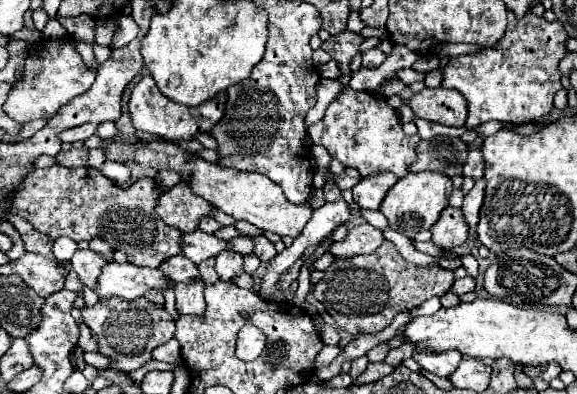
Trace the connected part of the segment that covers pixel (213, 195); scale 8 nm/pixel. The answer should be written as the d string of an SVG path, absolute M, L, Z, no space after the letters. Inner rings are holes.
M110 141L104 147L106 161L118 161L118 163L138 163L142 167L152 167L156 171L176 171L180 173L180 181L186 181L190 189L206 199L212 207L224 211L226 215L234 219L246 219L248 223L256 225L262 231L272 231L280 237L298 237L302 227L312 215L312 209L308 203L292 205L286 201L282 189L272 183L268 177L260 173L246 173L238 169L222 167L220 163L208 163L202 157L178 147L170 141Z

